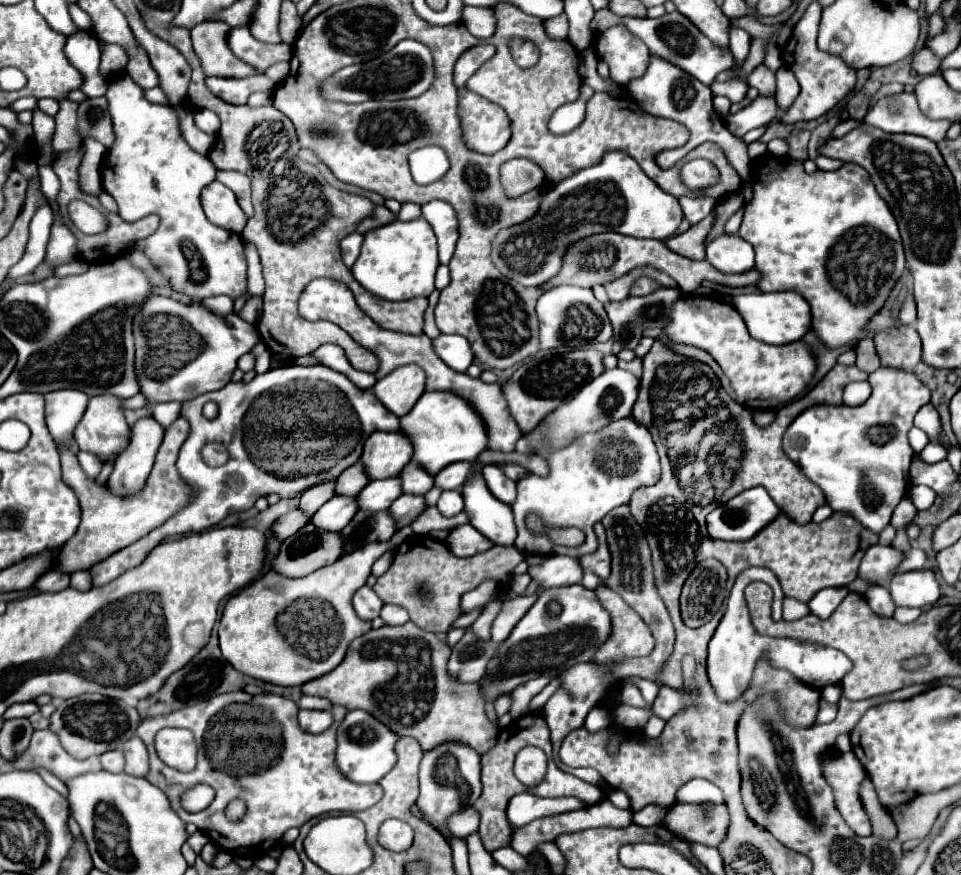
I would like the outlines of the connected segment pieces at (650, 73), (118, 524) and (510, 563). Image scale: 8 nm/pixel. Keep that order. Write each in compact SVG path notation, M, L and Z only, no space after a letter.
M650 58L650 66L648 66L644 78L634 80L628 86L628 90L630 90L630 94L634 90L634 100L640 104L642 110L646 110L648 114L660 116L660 118L676 120L676 122L684 124L688 128L688 132L690 132L690 138L686 142L686 146L680 146L678 150L664 150L662 154L658 154L656 162L658 162L660 168L674 166L680 158L684 158L690 150L694 150L702 142L716 142L724 150L728 162L738 170L742 180L746 182L750 178L750 158L748 158L748 152L746 152L746 142L742 138L732 136L726 130L724 118L720 118L716 114L714 106L712 106L712 92L710 92L710 88L706 84L698 82L694 76L686 74L684 70L676 68L670 62L664 62L660 58Z
M178 418L166 430L162 446L156 454L154 468L148 476L148 482L136 498L118 498L118 496L108 494L102 484L96 484L94 480L86 480L86 476L80 470L80 464L76 460L76 454L72 454L68 450L60 452L62 480L66 484L70 484L70 488L74 490L74 494L80 502L82 520L80 520L78 532L58 548L58 552L54 556L56 570L68 572L68 574L72 574L76 570L88 570L94 564L98 564L98 560L104 560L110 554L122 550L124 546L130 546L138 538L146 536L148 532L158 528L162 522L166 522L166 518L170 518L182 506L186 506L186 502L190 500L190 490L186 488L186 484L182 482L182 478L178 476L176 466L174 466L174 462L178 458L178 450L182 446L182 442L186 440L186 436L188 436L188 422L184 418Z
M412 536L396 548L394 562L388 572L378 578L378 582L374 584L374 592L382 598L384 604L406 608L410 620L422 630L430 630L434 634L448 632L456 618L462 614L462 594L474 590L486 578L494 578L502 584L502 588L506 588L512 576L512 568L522 560L524 554L518 552L514 546L492 546L482 554L458 558L448 556L448 548L444 546L444 542L432 540L430 536Z

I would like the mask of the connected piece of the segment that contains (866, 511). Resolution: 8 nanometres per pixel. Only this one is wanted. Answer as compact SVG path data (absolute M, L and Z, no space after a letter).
M880 366L876 372L872 372L870 380L872 396L862 406L812 406L790 424L790 428L784 434L782 446L786 456L802 468L804 476L824 492L834 512L852 514L854 518L858 518L858 522L862 522L862 526L878 534L884 526L890 524L892 510L898 506L898 502L910 488L908 466L914 452L908 444L908 430L912 428L912 420L918 408L930 402L930 390L918 380L914 372L894 370L888 366Z

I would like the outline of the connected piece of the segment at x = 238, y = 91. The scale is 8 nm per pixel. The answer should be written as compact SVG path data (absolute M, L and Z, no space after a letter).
M258 74L258 76L242 78L242 80L236 80L236 78L206 78L206 86L210 88L212 94L218 94L218 98L222 98L224 102L240 106L240 104L246 104L246 100L252 92L258 92L258 90L268 92L274 86L274 82L270 78L266 78L264 74Z

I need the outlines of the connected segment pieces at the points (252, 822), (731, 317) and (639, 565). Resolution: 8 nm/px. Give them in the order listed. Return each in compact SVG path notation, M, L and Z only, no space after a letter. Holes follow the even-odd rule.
M240 690L218 694L206 702L198 702L158 718L144 718L138 726L138 736L150 752L150 772L146 780L168 796L170 806L184 822L196 824L222 850L236 852L246 858L258 858L270 852L286 830L300 828L314 816L324 812L358 812L374 806L382 798L382 786L358 786L356 782L342 778L342 772L334 766L336 728L348 710L344 706L334 706L334 726L316 736L306 734L298 726L296 712L298 706L284 696L272 692L252 696ZM166 726L194 732L198 744L198 766L192 772L174 770L158 758L154 736ZM198 782L206 782L216 790L214 802L198 814L176 808L176 798ZM232 798L246 800L248 812L240 822L230 822L224 816L224 808Z
M684 294L680 300L676 300L664 334L674 344L688 344L706 350L730 378L736 400L754 410L774 410L796 400L812 382L818 366L812 346L804 340L786 346L768 346L760 340L754 340L748 334L738 310L710 296Z
M628 506L614 508L610 514L606 514L602 518L602 524L606 528L608 546L610 546L610 554L612 554L612 574L604 584L610 586L614 592L618 592L624 598L624 602L640 614L640 618L646 622L646 626L650 628L650 632L654 634L654 640L656 640L656 646L648 656L626 660L622 666L618 666L614 670L614 674L618 674L618 678L630 678L630 674L632 674L636 678L644 678L654 684L660 684L662 666L666 664L666 658L670 658L672 646L674 646L674 626L670 622L670 614L654 584L654 566L652 566L650 546L646 542L642 526L634 520Z

